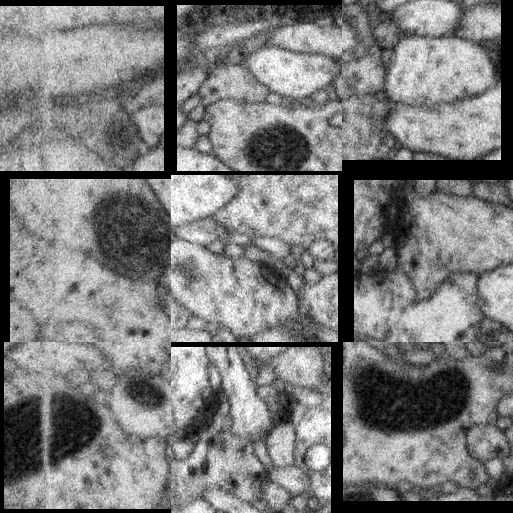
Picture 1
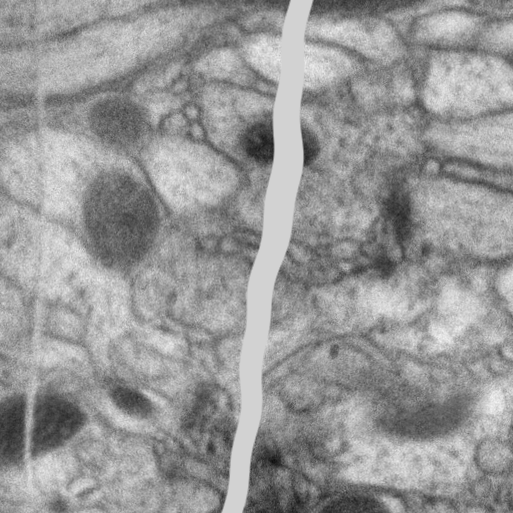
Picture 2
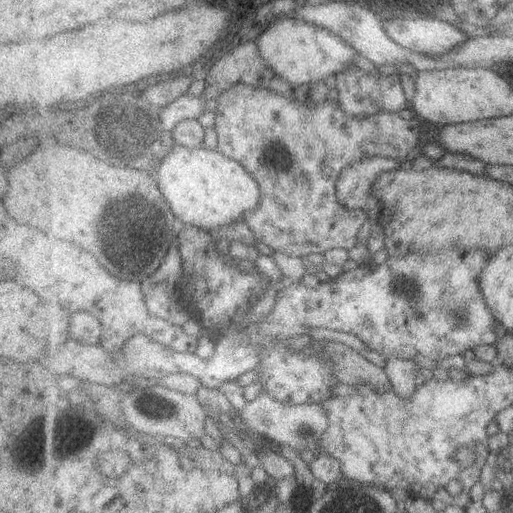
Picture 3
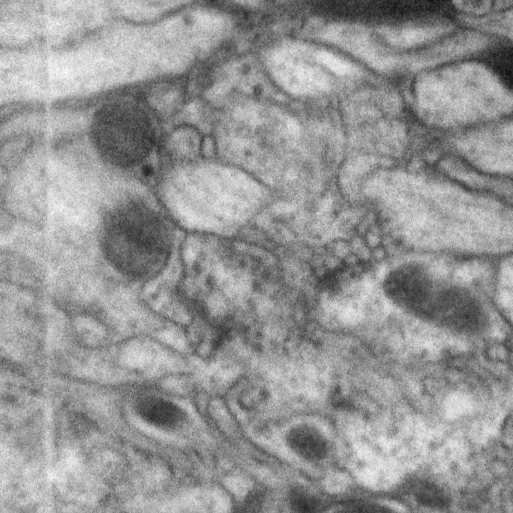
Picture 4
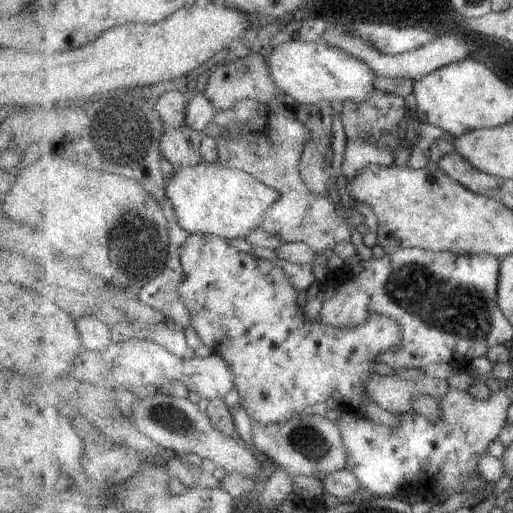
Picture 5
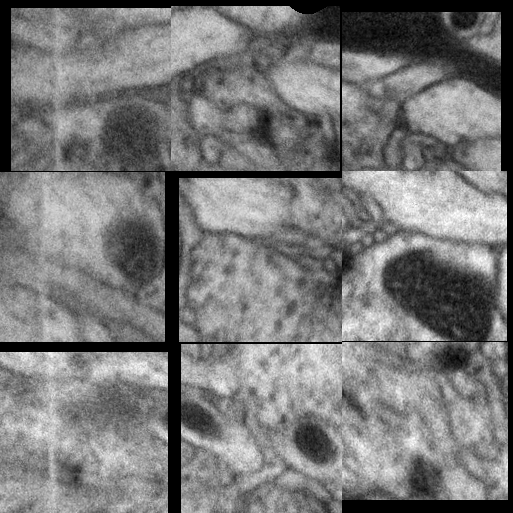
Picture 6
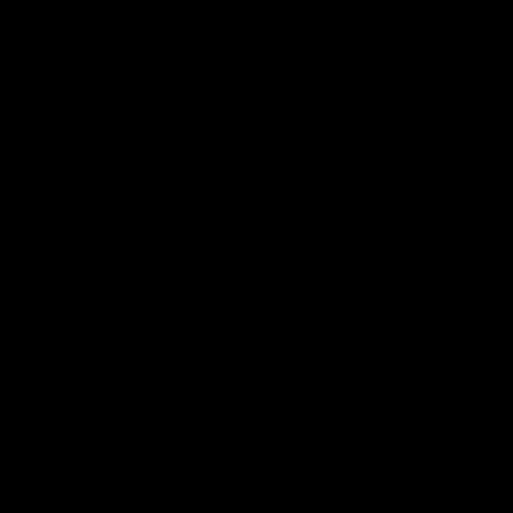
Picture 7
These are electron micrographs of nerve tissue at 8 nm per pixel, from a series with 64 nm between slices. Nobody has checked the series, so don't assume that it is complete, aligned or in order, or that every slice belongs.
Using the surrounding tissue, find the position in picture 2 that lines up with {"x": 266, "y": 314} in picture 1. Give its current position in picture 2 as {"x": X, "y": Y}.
{"x": 277, "y": 316}

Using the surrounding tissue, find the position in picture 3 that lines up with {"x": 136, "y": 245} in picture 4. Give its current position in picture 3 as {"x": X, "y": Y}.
{"x": 137, "y": 243}

